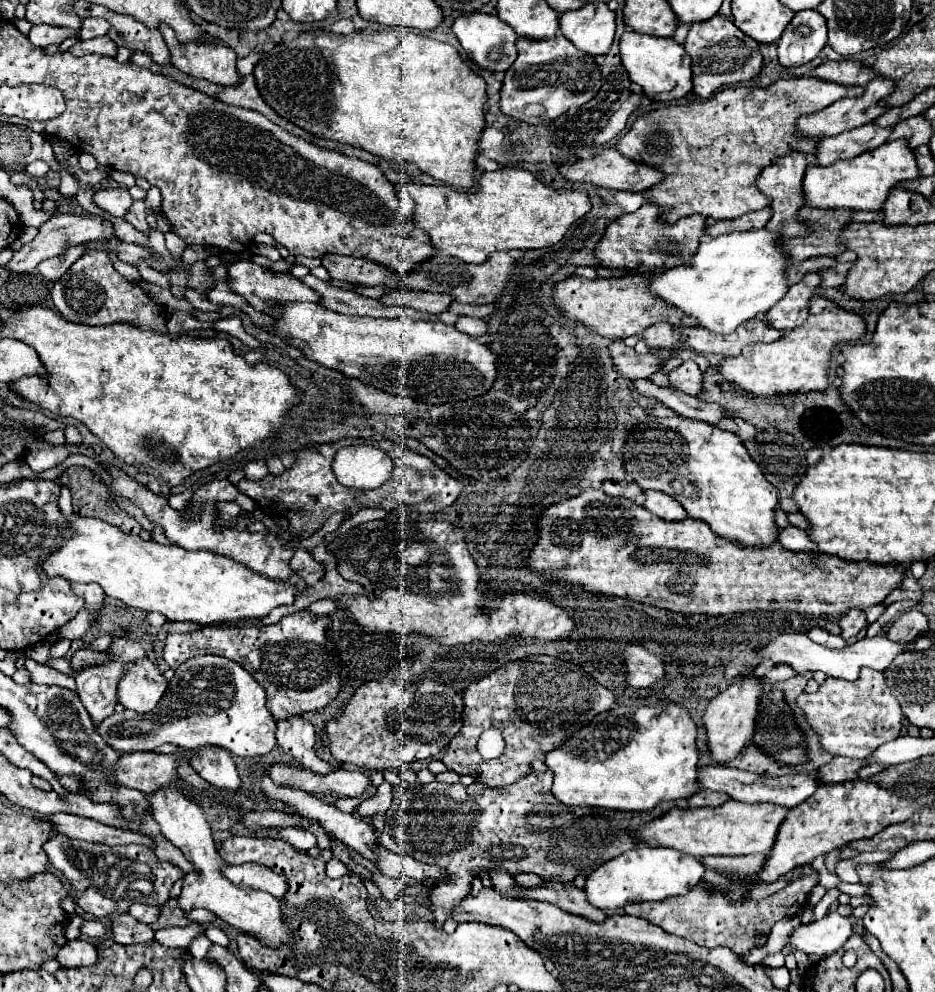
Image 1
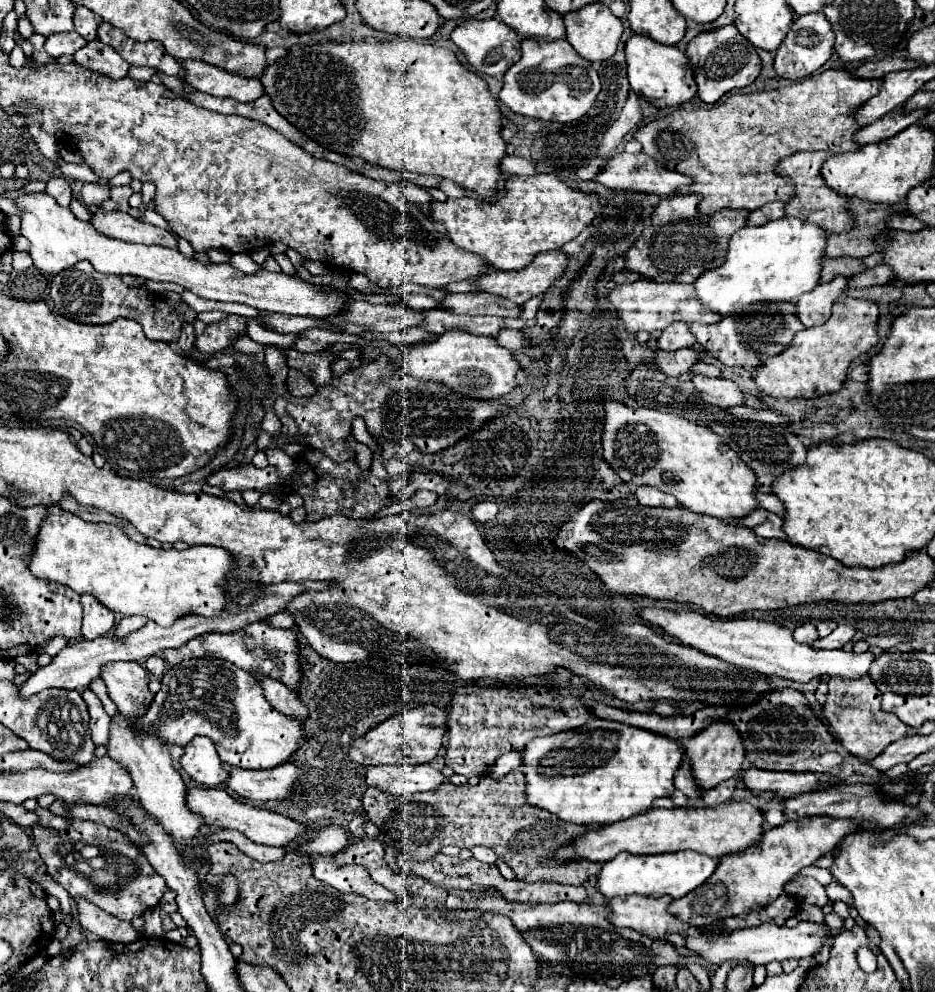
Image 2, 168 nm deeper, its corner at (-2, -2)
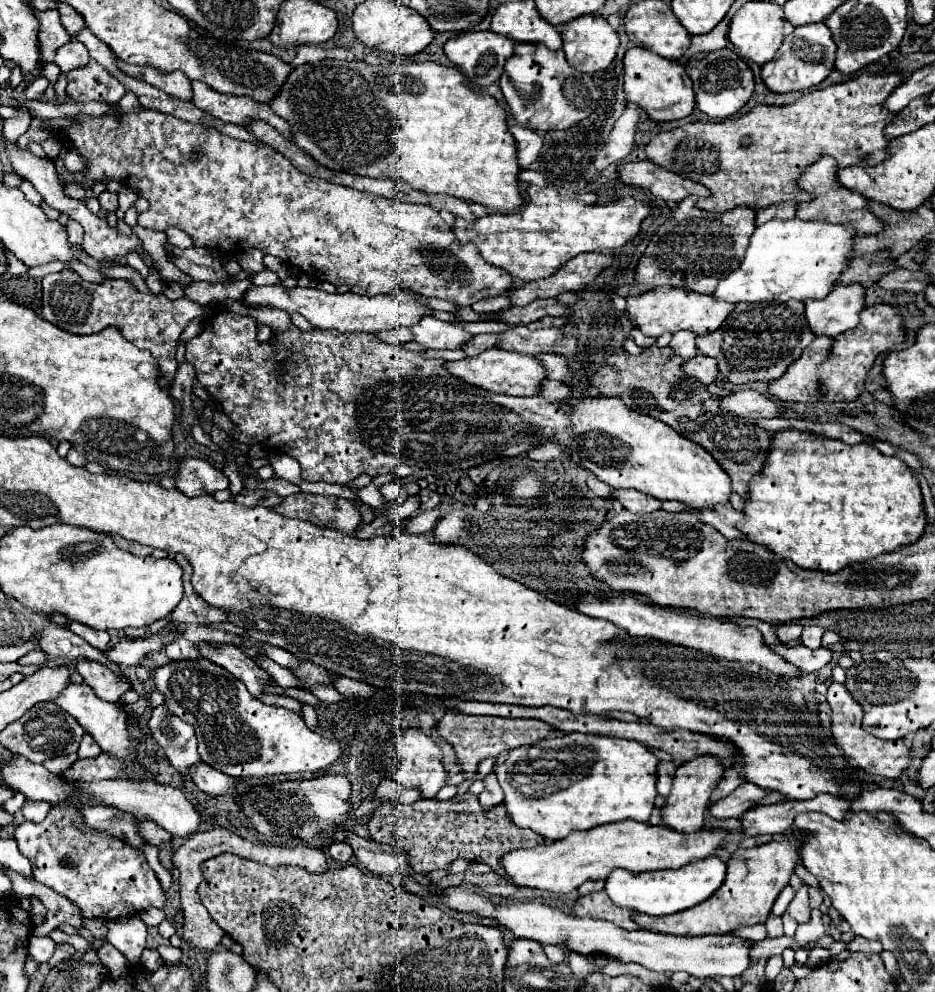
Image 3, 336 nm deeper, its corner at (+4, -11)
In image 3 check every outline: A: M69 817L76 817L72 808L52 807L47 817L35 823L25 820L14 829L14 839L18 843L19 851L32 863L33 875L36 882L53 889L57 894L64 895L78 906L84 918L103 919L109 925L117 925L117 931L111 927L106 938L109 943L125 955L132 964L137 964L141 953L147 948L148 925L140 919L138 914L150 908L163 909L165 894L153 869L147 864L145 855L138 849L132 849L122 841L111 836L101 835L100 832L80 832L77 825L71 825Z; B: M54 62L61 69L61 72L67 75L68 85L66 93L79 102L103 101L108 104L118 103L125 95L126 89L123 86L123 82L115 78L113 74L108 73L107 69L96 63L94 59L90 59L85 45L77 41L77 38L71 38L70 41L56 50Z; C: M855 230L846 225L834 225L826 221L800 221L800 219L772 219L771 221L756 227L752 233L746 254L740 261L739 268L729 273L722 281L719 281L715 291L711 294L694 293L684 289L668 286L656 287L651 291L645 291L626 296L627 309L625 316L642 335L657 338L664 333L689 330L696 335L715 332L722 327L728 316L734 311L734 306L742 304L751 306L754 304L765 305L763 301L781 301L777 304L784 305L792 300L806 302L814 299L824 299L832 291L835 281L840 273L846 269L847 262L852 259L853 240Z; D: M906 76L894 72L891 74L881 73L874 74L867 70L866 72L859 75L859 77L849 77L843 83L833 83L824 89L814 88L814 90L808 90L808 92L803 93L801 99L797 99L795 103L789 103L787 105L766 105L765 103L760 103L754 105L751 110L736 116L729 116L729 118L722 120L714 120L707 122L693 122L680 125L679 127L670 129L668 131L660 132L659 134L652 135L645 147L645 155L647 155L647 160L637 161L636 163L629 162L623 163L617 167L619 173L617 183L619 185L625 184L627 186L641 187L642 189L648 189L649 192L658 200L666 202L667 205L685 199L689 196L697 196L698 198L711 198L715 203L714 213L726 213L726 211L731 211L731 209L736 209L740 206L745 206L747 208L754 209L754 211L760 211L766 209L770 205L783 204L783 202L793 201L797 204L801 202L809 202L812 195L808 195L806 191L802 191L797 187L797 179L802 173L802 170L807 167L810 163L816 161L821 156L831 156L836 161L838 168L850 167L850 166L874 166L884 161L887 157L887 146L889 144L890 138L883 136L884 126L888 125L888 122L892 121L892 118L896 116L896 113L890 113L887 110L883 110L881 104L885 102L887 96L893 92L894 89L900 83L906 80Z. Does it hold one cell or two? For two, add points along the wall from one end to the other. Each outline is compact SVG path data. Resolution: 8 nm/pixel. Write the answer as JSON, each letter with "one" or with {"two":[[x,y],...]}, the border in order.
{"A":{"two":[[137,915],[122,916],[108,921]]},"B":{"two":[[90,60],[78,67],[66,73]]},"C":{"two":[[710,294],[716,300],[723,300],[734,305]]},"D":{"two":[[647,160],[702,184],[710,196]]}}

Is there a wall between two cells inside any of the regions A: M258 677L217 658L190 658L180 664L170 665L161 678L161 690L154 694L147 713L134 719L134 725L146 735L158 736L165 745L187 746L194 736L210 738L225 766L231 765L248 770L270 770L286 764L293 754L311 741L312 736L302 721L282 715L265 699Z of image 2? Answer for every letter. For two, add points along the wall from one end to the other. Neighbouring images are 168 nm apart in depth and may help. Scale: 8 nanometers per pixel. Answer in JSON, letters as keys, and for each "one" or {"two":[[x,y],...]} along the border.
{"A":"one"}

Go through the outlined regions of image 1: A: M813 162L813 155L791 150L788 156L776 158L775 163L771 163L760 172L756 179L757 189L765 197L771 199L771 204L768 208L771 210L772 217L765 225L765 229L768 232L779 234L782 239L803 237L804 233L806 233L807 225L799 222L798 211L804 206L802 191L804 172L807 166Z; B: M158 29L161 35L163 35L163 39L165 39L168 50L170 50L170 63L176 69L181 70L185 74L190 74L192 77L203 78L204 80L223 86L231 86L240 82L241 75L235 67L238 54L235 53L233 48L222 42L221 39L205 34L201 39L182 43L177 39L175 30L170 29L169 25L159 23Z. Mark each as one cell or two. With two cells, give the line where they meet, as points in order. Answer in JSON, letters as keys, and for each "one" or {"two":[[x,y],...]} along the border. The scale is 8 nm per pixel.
{"A":"one","B":"one"}

